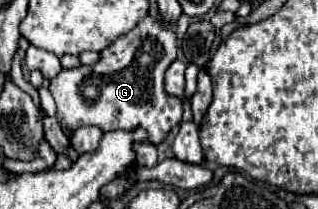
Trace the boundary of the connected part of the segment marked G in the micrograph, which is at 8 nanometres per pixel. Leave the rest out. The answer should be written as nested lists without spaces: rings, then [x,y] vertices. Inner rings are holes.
[[[143,18],[129,34],[117,38],[101,52],[101,60],[93,66],[79,66],[63,70],[51,80],[49,92],[57,104],[57,120],[63,128],[97,126],[101,130],[133,130],[143,126],[149,130],[151,140],[161,144],[165,136],[181,122],[181,100],[167,96],[163,76],[175,60],[177,42],[175,34],[153,20]]]

